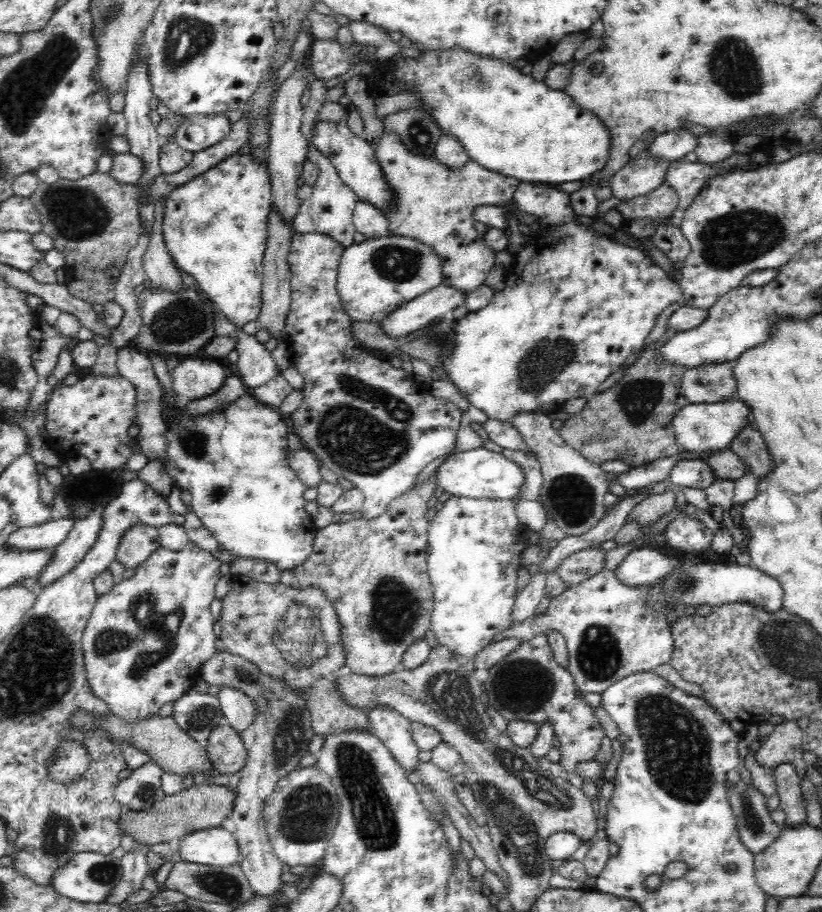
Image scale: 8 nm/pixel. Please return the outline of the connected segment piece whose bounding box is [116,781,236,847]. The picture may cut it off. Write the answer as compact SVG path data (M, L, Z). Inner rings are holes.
M200 781L189 789L182 789L173 795L165 795L145 811L122 811L118 816L120 835L130 835L140 845L154 846L160 842L172 845L180 842L186 835L204 829L220 826L234 806L234 793L224 785L211 785L208 781Z

